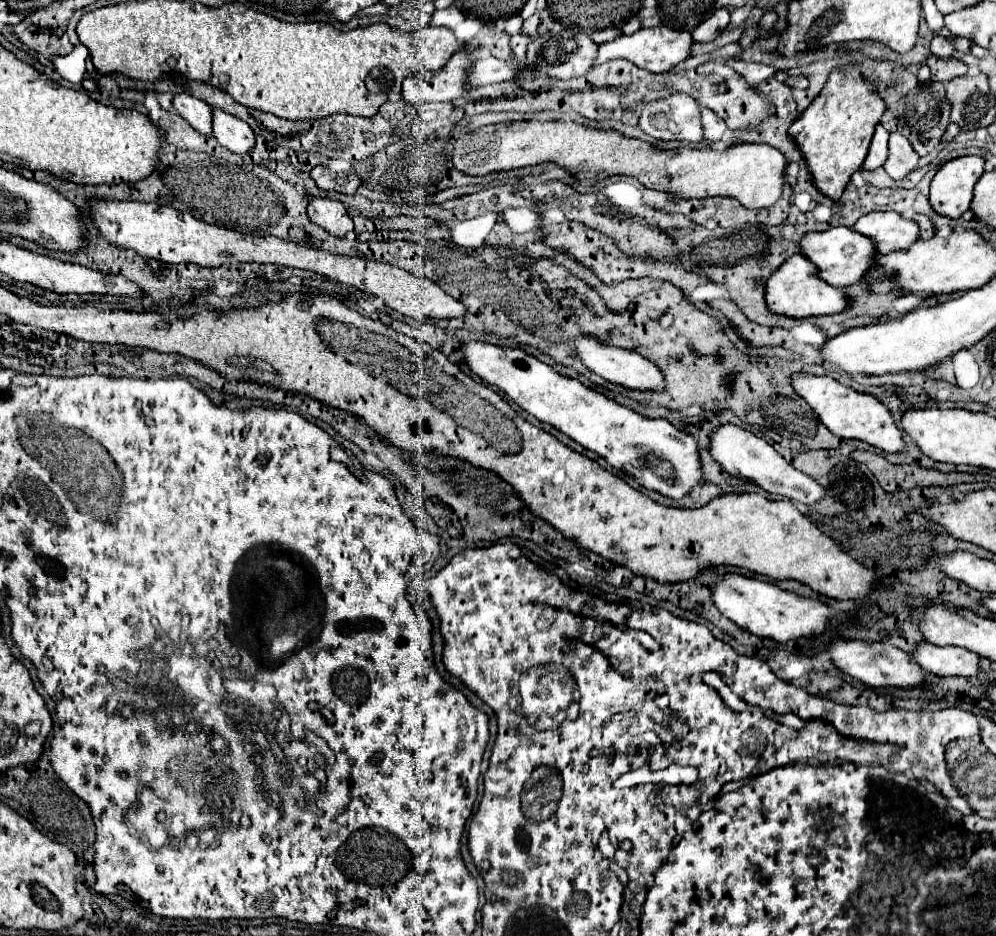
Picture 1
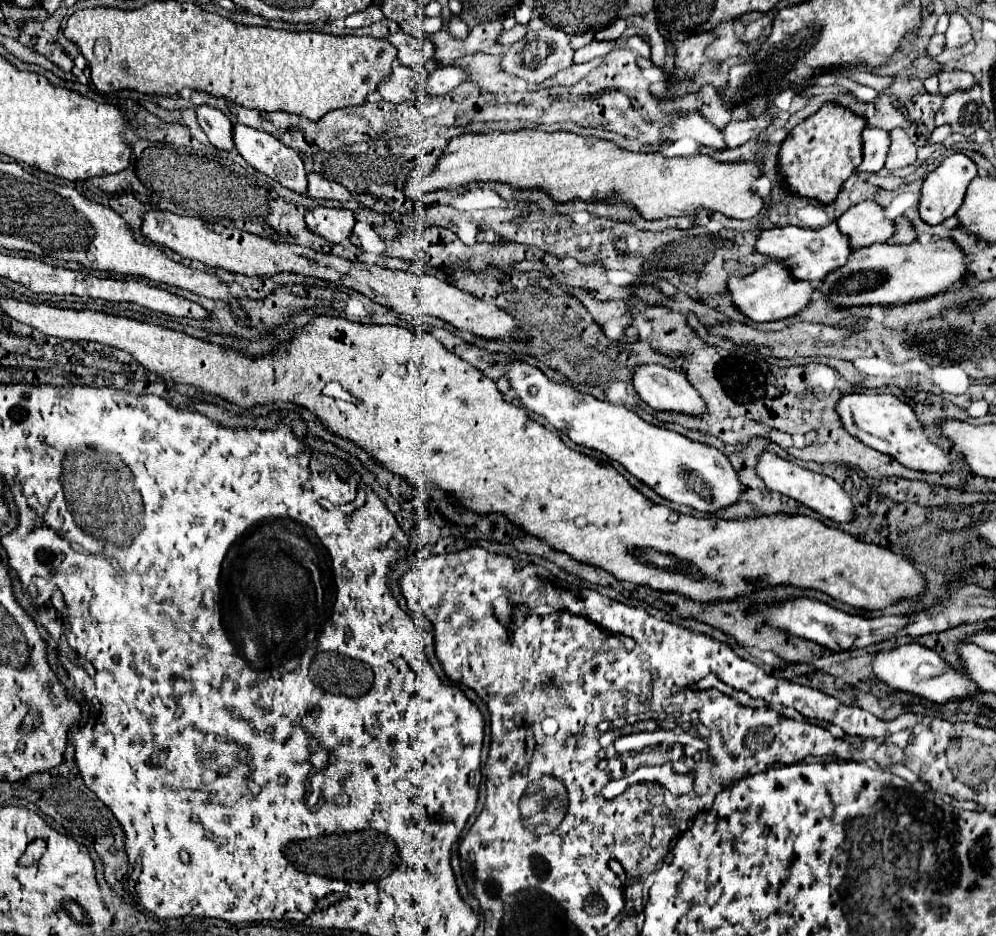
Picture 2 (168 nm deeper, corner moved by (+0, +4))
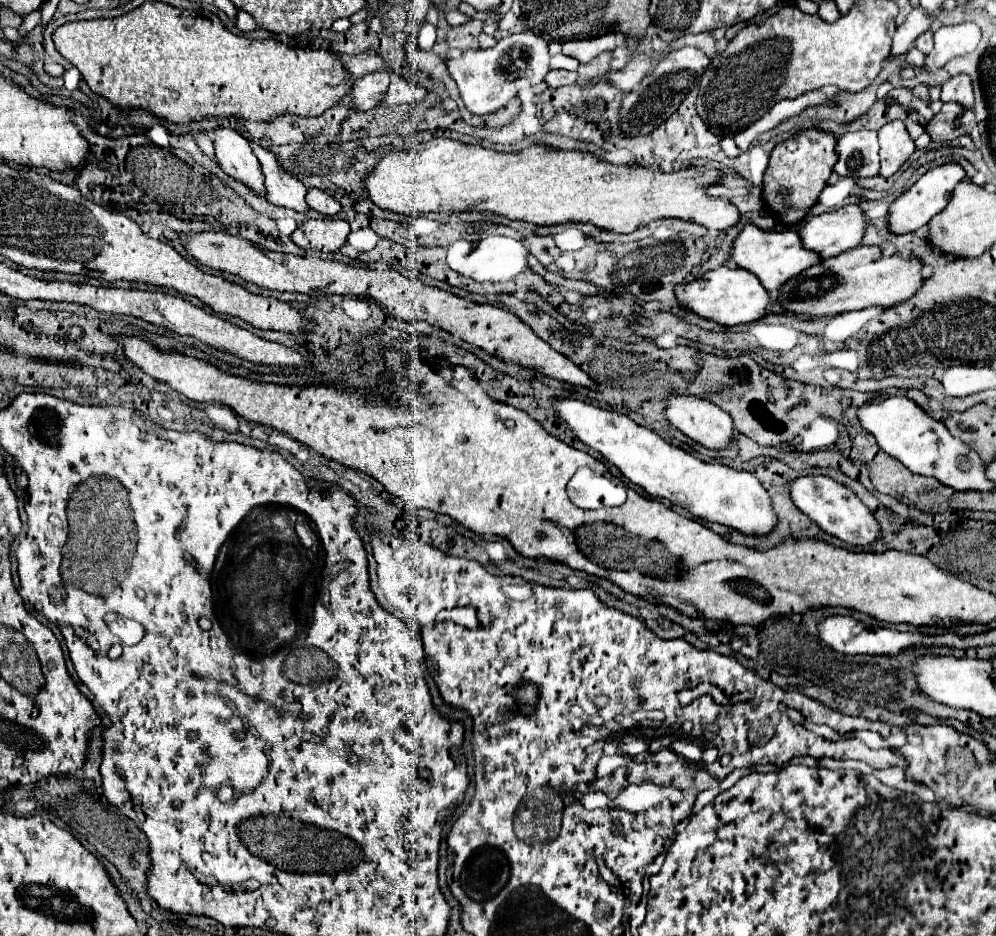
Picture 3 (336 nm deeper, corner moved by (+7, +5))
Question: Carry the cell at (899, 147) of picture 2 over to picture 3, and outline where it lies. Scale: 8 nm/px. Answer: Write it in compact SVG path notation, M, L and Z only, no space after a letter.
M893 120L879 130L879 146L881 146L881 176L893 176L907 158L915 152L915 144L907 134L907 128L901 120Z

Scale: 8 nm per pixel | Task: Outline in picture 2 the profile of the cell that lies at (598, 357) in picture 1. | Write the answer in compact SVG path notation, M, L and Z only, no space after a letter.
M642 365L634 373L636 393L656 411L702 417L708 413L700 393L678 373L662 365Z

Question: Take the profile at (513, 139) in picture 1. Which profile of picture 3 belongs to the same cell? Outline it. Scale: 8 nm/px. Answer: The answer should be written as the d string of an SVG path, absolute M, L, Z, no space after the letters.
M433 138L431 142L417 144L411 150L387 154L369 174L365 188L379 208L407 214L411 218L433 210L491 210L511 220L525 220L541 226L591 222L613 232L633 232L639 226L659 218L681 218L701 224L709 230L727 230L739 222L739 210L729 200L715 200L707 194L707 188L717 184L721 176L723 172L715 168L681 168L673 172L661 172L647 166L617 166L599 160L591 152L561 150L543 144L531 144L521 152L495 152L479 144L463 144L451 138Z

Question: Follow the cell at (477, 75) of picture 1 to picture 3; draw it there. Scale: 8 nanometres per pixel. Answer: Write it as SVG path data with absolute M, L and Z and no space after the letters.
M397 76L391 80L389 84L389 90L387 90L387 96L385 96L385 102L387 104L403 104L403 102L419 102L427 96L427 90L417 86L417 84L411 84L407 78L403 76Z

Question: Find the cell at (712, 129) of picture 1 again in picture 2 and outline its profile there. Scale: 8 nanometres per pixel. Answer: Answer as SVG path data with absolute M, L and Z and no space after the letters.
M762 115L756 119L748 119L748 121L730 121L728 127L724 129L724 137L728 147L740 147L750 139L756 139L768 125L772 123L772 117Z

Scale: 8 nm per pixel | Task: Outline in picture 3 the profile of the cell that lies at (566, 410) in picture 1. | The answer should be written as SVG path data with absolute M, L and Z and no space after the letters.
M553 398L551 408L575 438L591 450L597 450L609 464L617 466L627 480L641 486L649 496L665 498L697 518L731 526L743 534L765 534L775 526L777 518L771 500L751 472L739 472L715 462L701 462L683 448L663 440L653 430L635 424L629 416L615 410L603 410L575 398Z

